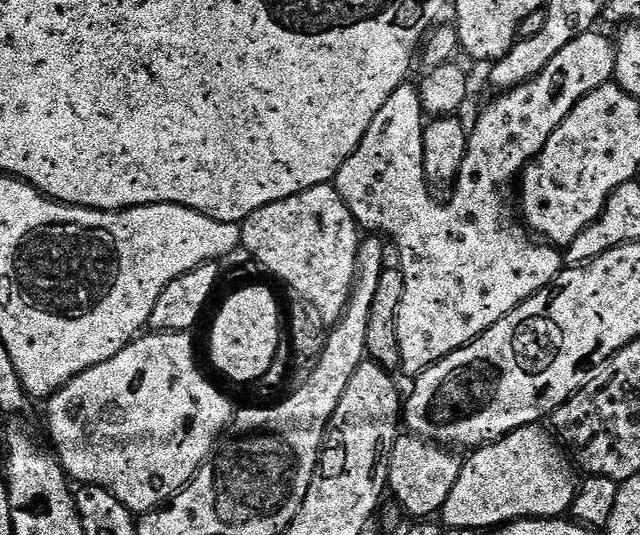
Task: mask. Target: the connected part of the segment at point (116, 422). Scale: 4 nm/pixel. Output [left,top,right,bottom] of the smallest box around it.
[46,332,233,512]

